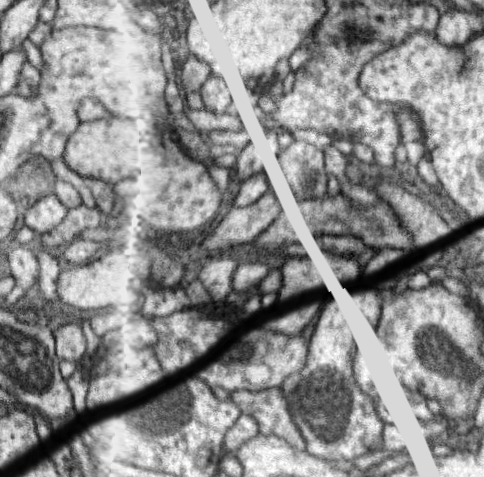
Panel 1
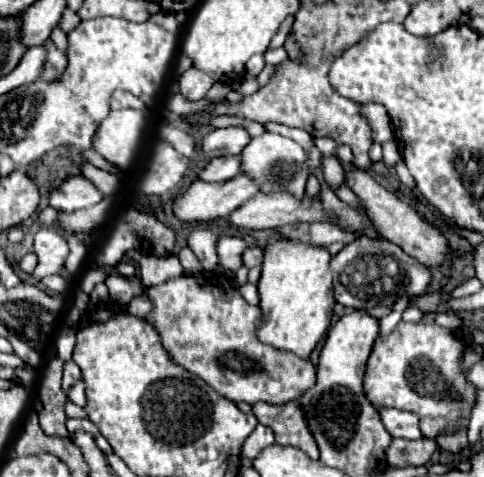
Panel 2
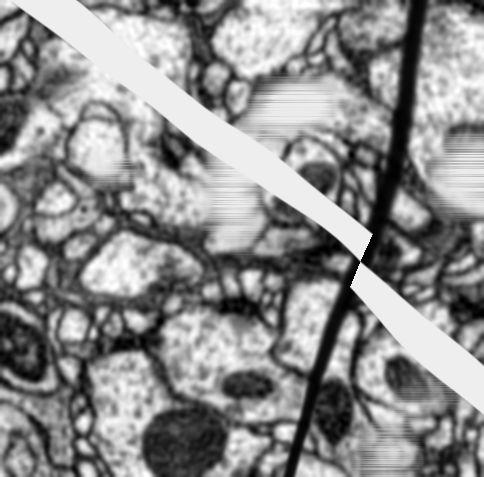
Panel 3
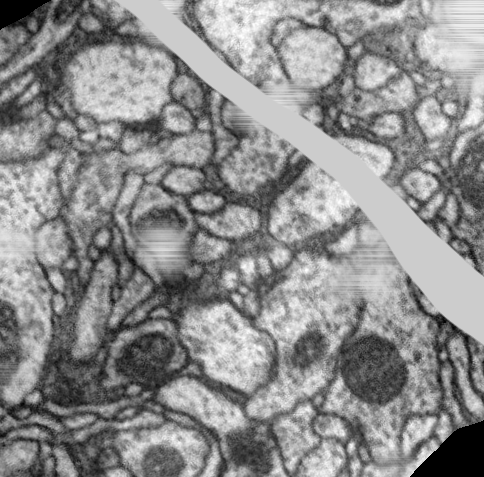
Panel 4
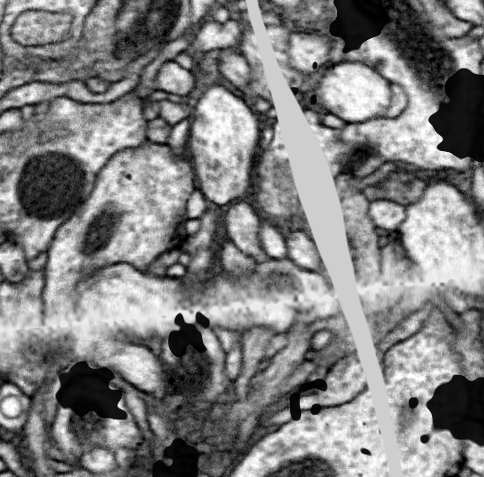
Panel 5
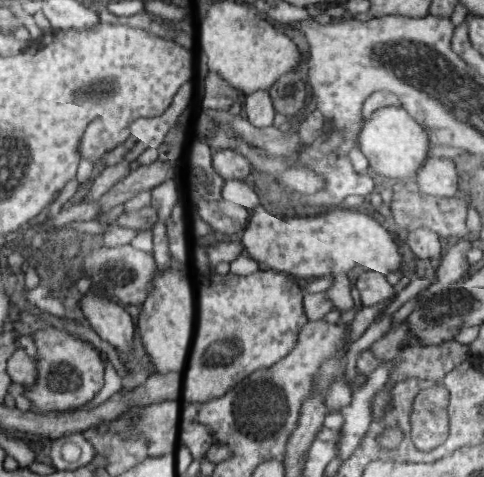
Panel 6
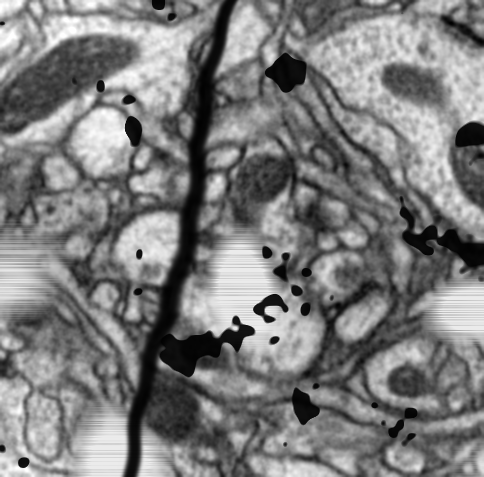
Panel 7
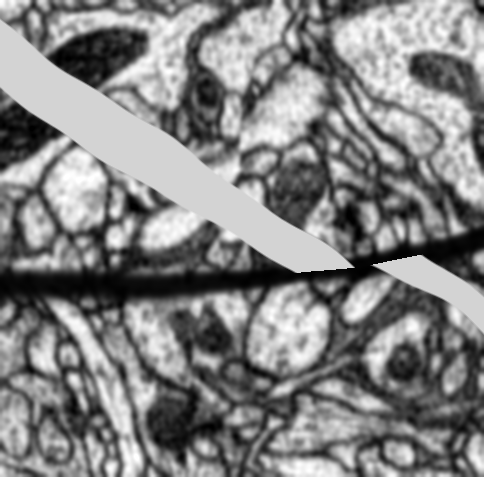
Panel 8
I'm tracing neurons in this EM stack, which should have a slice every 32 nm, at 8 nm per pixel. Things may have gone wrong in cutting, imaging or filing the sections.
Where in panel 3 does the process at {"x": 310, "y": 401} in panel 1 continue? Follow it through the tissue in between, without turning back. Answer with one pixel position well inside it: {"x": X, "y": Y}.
{"x": 346, "y": 434}

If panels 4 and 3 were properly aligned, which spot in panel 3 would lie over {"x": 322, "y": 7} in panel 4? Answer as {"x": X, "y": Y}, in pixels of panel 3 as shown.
{"x": 57, "y": 115}

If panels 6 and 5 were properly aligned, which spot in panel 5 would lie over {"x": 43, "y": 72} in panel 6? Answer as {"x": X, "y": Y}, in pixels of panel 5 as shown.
{"x": 422, "y": 473}

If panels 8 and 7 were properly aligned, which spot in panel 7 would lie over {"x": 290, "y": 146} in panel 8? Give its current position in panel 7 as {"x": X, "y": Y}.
{"x": 255, "y": 144}

